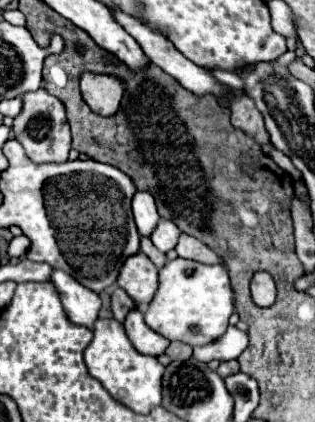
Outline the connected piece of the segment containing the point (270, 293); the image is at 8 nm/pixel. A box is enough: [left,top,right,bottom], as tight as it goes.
[250,271,276,307]

